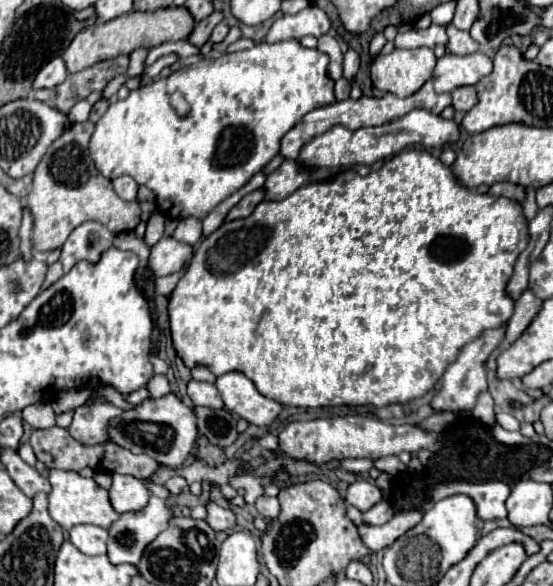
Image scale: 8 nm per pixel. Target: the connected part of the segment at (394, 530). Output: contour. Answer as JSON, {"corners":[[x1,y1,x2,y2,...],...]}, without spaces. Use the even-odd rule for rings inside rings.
{"corners":[[409,510,409,512,399,512,395,514,393,520,389,520,383,526,369,526,369,524,361,524,359,526,359,538,361,542,377,552,383,550,387,546,391,546,399,536,403,536,409,528,413,528,417,522,421,520,421,512,419,510]]}

